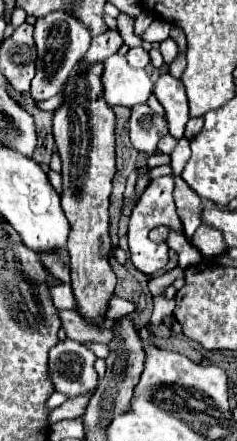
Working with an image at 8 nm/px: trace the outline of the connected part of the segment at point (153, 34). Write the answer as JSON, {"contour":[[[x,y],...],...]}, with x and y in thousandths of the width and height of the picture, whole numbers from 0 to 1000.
{"contour":[[[654,41],[646,50],[637,50],[637,59],[603,73],[603,91],[620,91],[620,95],[688,95],[696,86],[713,86],[713,68],[722,68],[722,54],[705,50],[705,45],[688,45],[688,41]]]}

